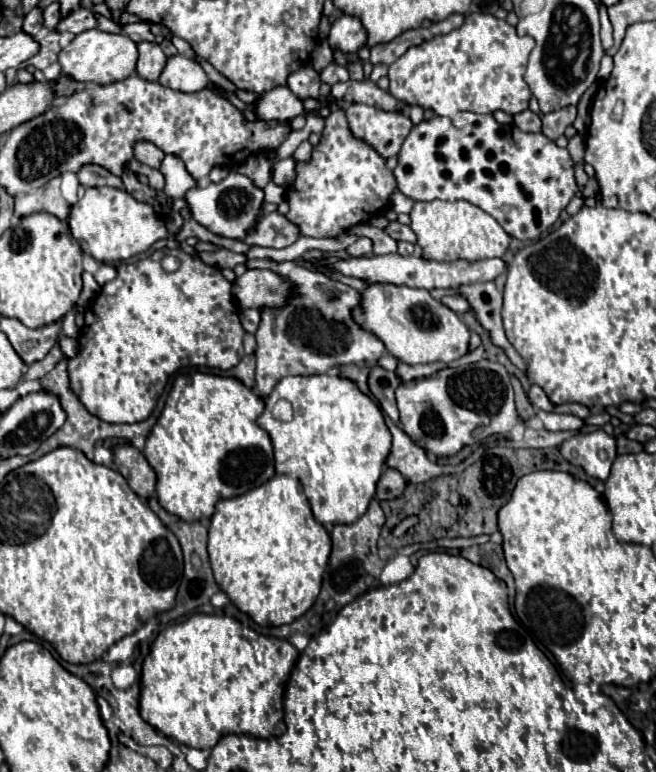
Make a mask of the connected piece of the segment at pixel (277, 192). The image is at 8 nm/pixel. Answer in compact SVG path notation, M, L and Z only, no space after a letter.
M269 177L269 183L267 183L267 187L265 187L265 201L279 205L279 203L285 199L285 193L287 193L287 189L271 183L271 177Z

